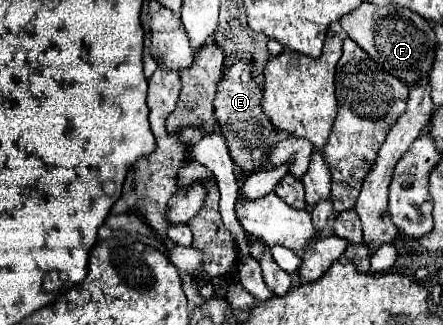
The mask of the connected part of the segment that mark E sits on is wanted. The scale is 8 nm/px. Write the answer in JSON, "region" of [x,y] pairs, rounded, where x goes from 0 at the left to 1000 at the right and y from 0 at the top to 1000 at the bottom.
{"region":[[[530,194],[526,206],[508,212],[503,225],[503,249],[490,268],[490,292],[485,292],[485,360],[494,378],[494,397],[512,434],[521,489],[530,495],[530,508],[567,538],[580,520],[603,514],[607,477],[616,465],[616,452],[603,440],[603,385],[607,366],[598,360],[594,335],[589,335],[589,268],[567,243],[567,206],[558,194]]]}

